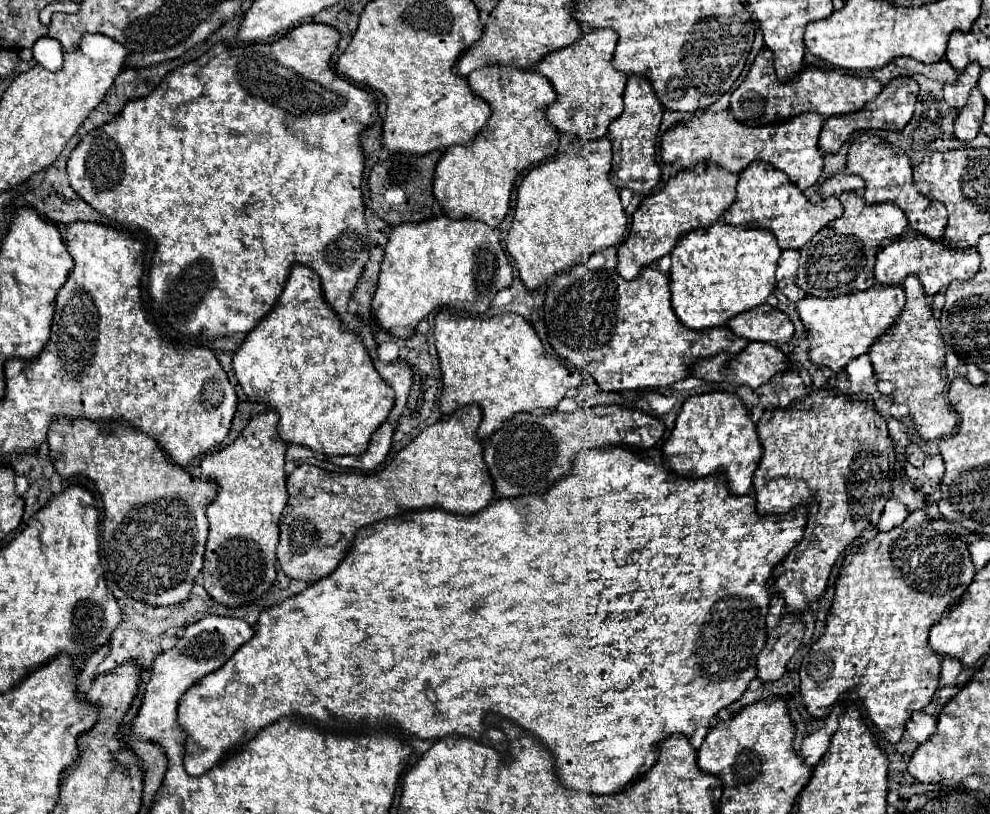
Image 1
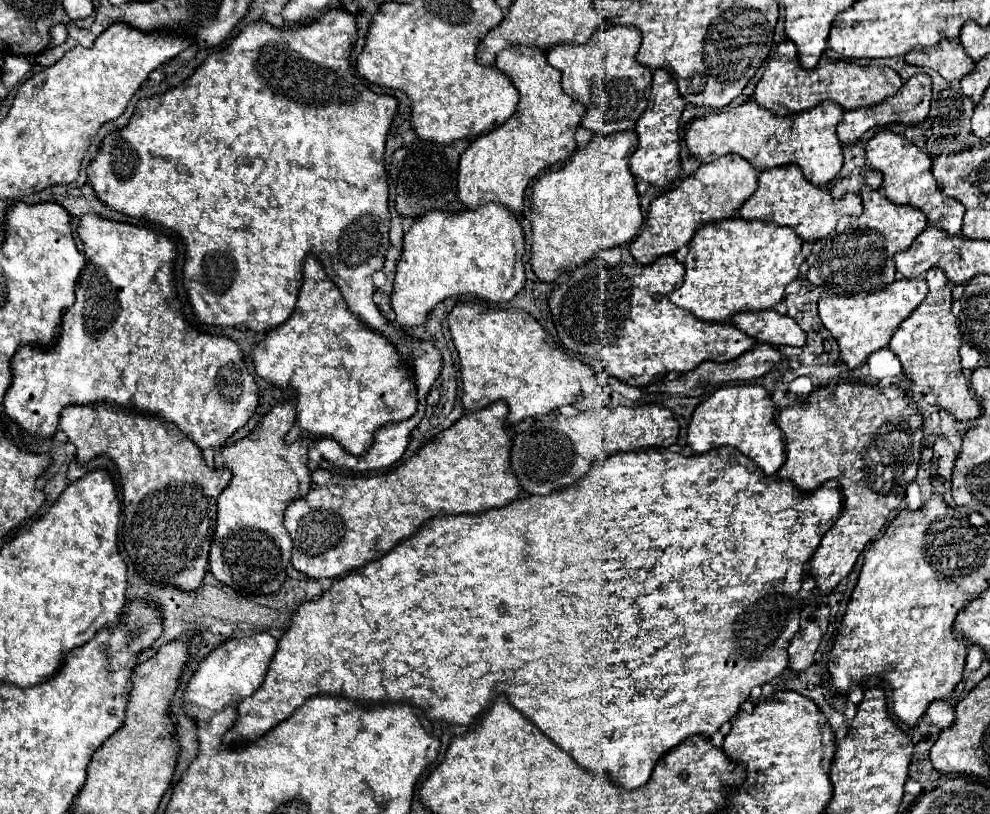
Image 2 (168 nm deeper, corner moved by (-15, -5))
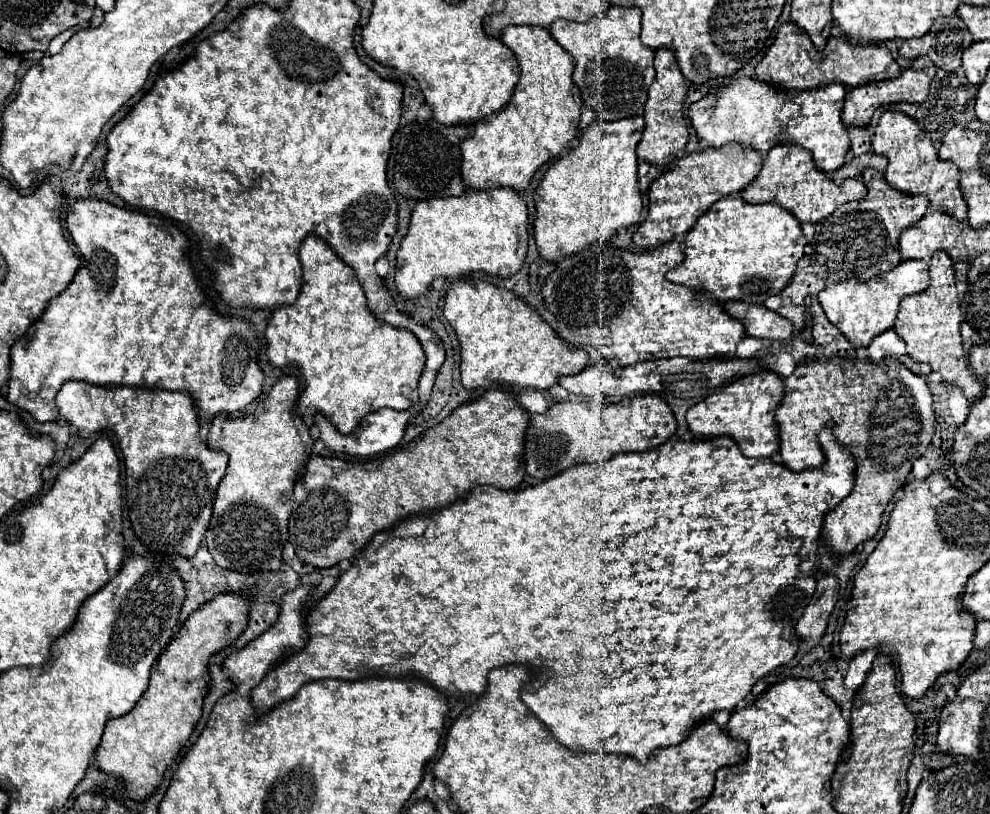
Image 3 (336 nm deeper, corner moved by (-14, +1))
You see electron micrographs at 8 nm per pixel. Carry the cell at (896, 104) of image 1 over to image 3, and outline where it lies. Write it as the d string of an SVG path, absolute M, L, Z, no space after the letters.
M919 56L911 62L909 68L905 68L901 72L899 78L893 78L893 80L883 80L883 82L873 82L873 84L865 84L865 86L857 86L857 88L851 88L845 96L845 106L843 106L843 122L845 124L851 124L851 126L865 126L875 108L881 106L881 104L891 104L891 102L909 102L909 104L921 104L927 100L927 94L929 94L929 84L935 76L935 66L931 64L931 60L927 60L927 56Z

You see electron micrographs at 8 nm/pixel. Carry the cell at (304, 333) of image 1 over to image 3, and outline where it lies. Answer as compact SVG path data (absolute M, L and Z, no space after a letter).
M309 234L299 248L299 258L303 266L301 292L293 304L281 306L273 312L265 330L269 362L277 368L293 364L303 372L305 390L299 396L297 412L303 416L307 408L315 408L315 412L321 412L331 420L341 434L349 434L369 412L381 408L407 410L417 404L417 382L425 366L425 352L419 340L409 330L395 328L373 316L353 268L335 256L325 240Z

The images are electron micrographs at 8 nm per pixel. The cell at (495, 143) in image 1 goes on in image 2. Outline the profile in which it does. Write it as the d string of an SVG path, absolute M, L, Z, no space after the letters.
M512 46L498 54L494 66L514 82L520 102L516 112L500 128L478 136L460 156L458 198L472 210L488 202L498 202L514 214L520 214L524 208L524 190L530 180L544 168L576 152L574 134L584 116L584 106L564 94L560 86L562 74L546 62L542 50Z

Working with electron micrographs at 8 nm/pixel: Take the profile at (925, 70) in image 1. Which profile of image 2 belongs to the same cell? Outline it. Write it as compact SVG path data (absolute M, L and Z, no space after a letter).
M942 40L932 48L918 48L904 56L912 66L932 68L946 80L962 80L974 70L974 62L966 56L958 40Z

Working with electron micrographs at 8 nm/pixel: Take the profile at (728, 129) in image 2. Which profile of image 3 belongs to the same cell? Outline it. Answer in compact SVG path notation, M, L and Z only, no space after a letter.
M733 78L727 84L713 86L705 98L691 104L687 116L693 128L697 130L697 136L713 148L719 148L729 142L739 142L753 146L761 154L767 154L775 144L795 144L795 146L799 144L813 154L813 160L819 170L831 172L843 166L845 154L849 150L847 126L841 122L843 98L845 98L845 86L839 80L821 84L813 90L779 90L757 78Z

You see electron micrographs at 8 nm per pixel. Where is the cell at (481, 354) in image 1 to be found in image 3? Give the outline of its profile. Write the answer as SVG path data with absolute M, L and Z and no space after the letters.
M463 278L451 284L445 296L443 314L447 322L457 332L461 344L461 382L465 388L487 388L493 382L497 384L515 384L519 388L535 388L549 390L557 384L559 376L577 374L587 366L587 352L579 346L567 344L559 338L551 326L537 314L537 310L529 308L521 298L517 298L511 290L489 284L481 278Z

